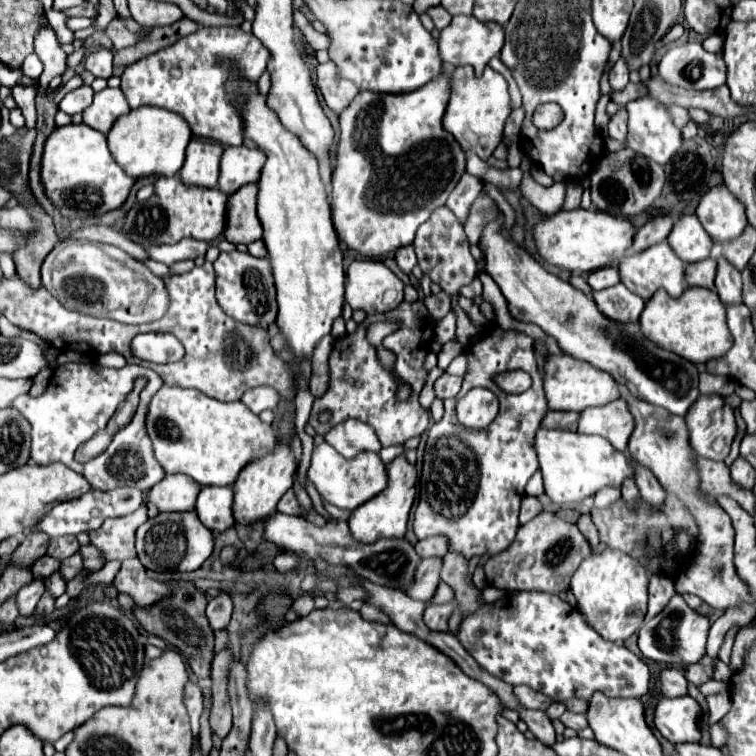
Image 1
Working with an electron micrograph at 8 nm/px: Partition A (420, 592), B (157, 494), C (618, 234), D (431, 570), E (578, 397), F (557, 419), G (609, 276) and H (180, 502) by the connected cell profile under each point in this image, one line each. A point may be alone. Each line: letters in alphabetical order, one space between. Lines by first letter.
A D
B H
C
E
F
G

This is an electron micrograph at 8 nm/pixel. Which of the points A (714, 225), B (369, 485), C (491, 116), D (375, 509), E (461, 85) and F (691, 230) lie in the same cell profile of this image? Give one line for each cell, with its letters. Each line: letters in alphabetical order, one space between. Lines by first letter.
A
B
C E
D
F

